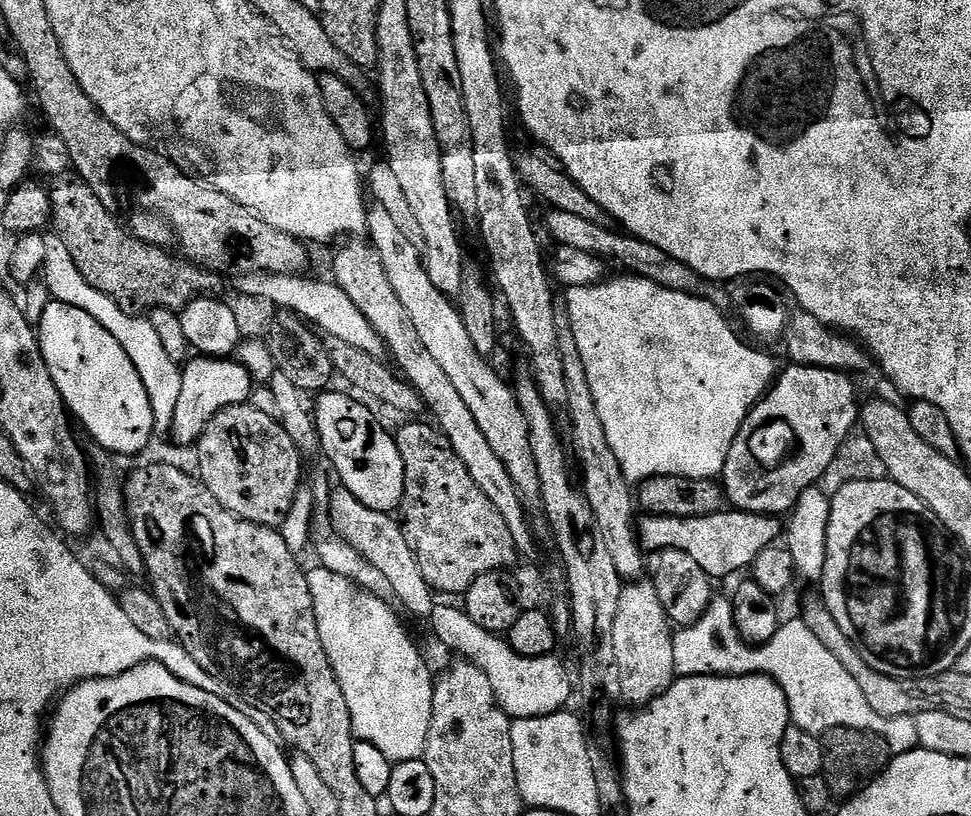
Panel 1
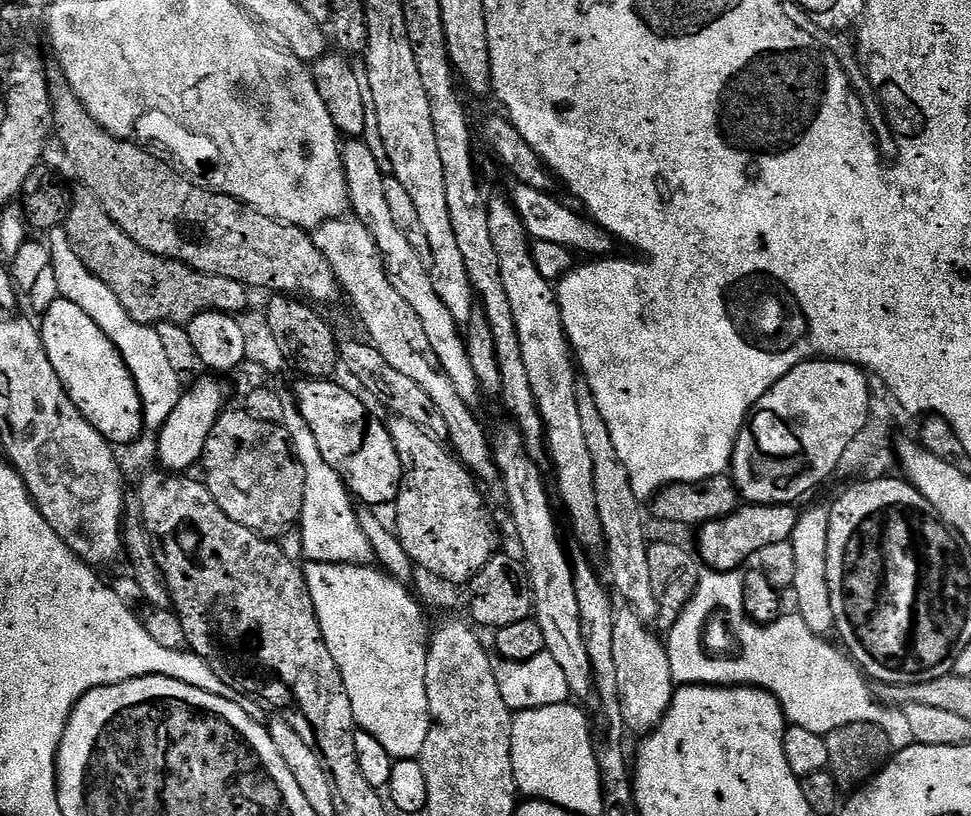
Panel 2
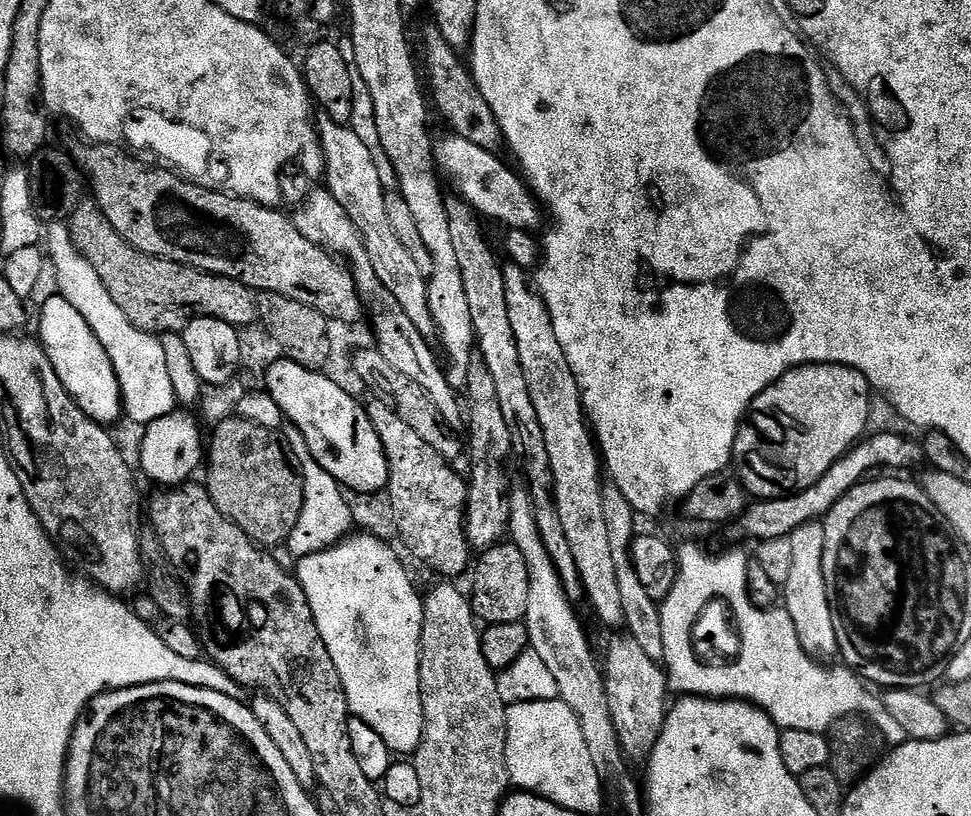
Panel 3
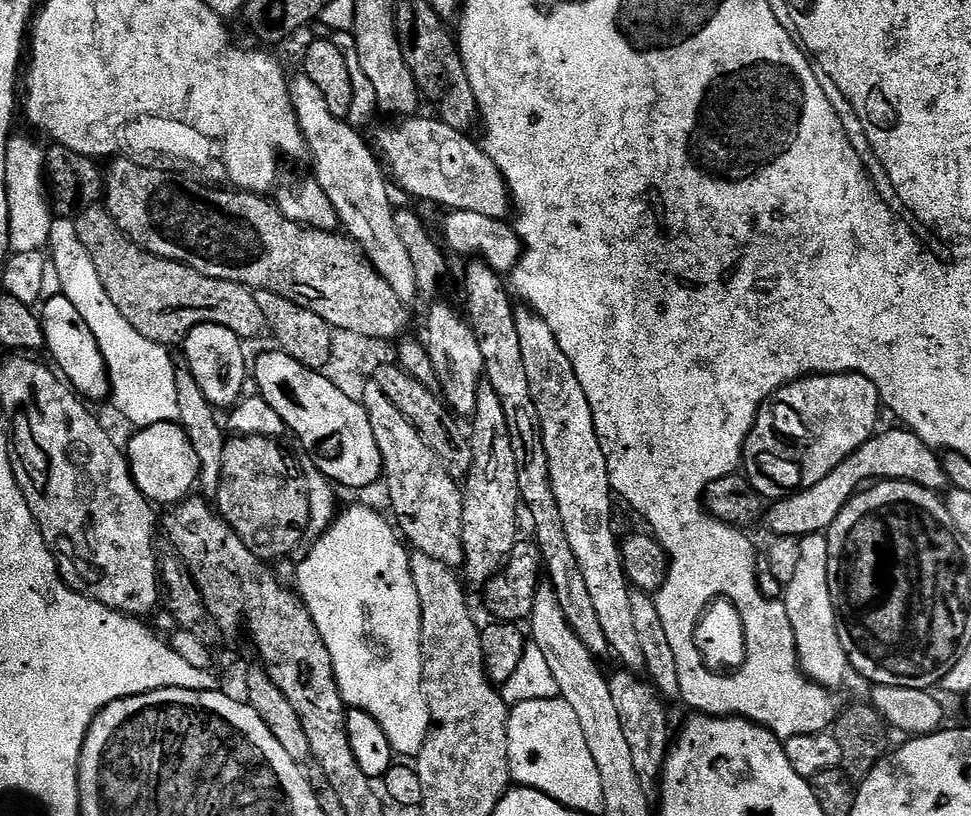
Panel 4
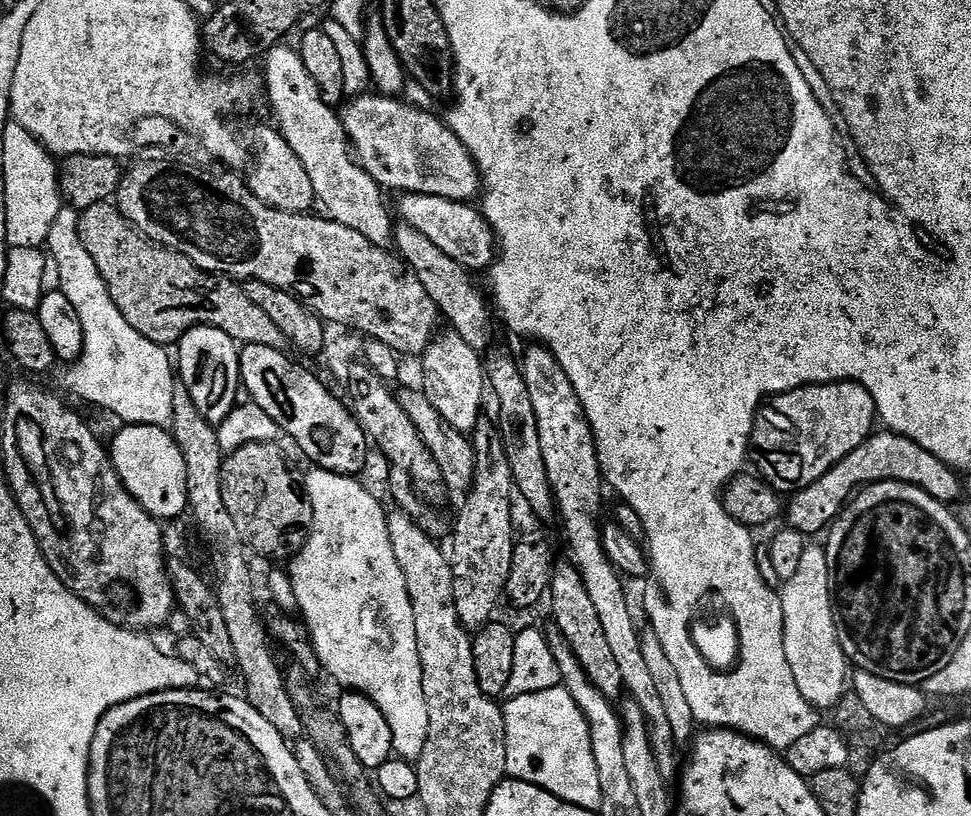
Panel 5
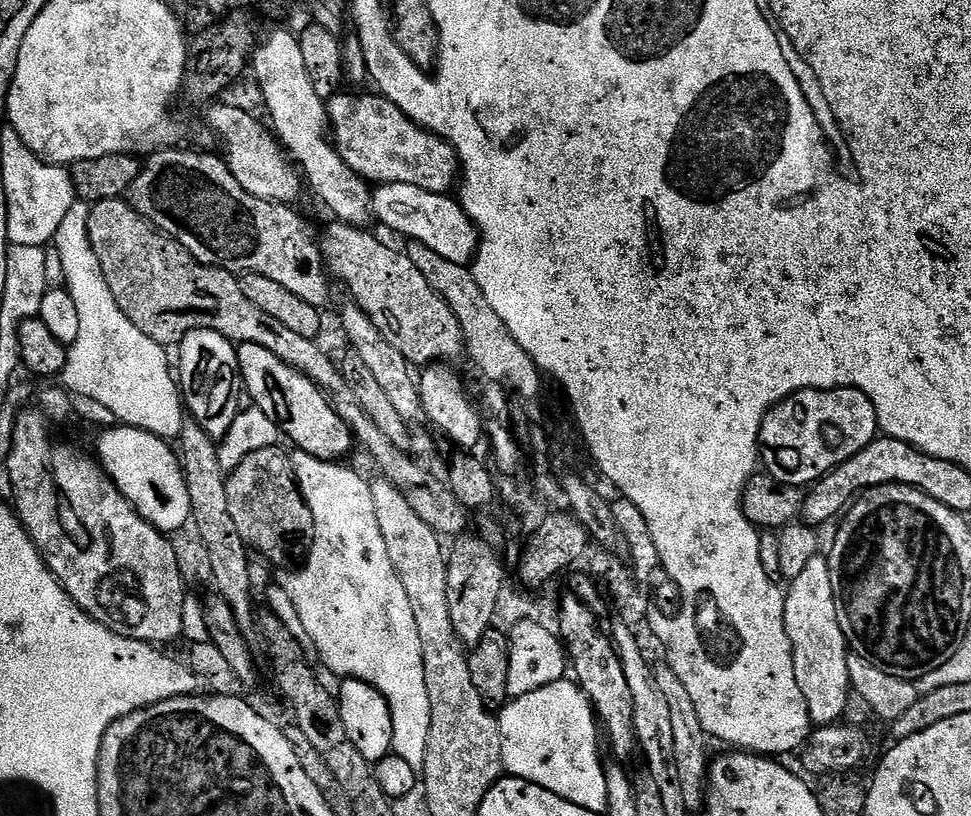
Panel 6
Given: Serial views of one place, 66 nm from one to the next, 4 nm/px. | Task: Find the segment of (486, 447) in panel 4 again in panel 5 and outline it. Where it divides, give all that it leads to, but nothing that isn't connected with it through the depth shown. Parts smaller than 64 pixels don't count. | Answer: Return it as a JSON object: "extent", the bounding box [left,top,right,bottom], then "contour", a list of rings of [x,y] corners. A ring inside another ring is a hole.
{"extent":[450,418,518,630],"contour":[[[481,418],[476,423],[476,429],[470,434],[470,439],[474,450],[476,451],[476,481],[472,484],[472,489],[464,497],[464,505],[460,508],[460,513],[456,516],[456,529],[451,529],[450,535],[452,534],[452,552],[450,548],[450,559],[452,561],[452,573],[454,574],[454,606],[458,610],[458,618],[462,621],[465,628],[469,630],[479,630],[484,627],[485,624],[489,623],[493,619],[492,616],[496,612],[496,603],[499,602],[500,596],[505,595],[508,587],[508,579],[510,578],[510,566],[512,565],[512,555],[516,549],[516,541],[518,539],[517,533],[512,533],[512,496],[514,500],[514,485],[512,483],[512,467],[510,462],[506,458],[506,446],[504,440],[500,436],[500,429],[495,423],[492,424],[488,421],[488,418]]]}

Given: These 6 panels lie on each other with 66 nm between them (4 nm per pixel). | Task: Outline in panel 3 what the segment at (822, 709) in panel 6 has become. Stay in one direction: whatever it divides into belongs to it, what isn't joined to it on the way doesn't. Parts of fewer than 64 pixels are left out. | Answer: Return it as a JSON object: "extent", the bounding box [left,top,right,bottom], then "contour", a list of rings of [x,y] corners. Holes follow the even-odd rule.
{"extent":[782,523,839,662],"contour":[[[823,523],[807,524],[798,530],[794,530],[791,536],[794,542],[794,559],[790,582],[782,585],[782,607],[785,612],[790,614],[794,622],[794,630],[798,630],[798,638],[808,655],[817,662],[828,662],[833,655],[839,653],[838,638],[834,630],[834,616],[830,606],[830,598],[826,590],[826,578],[824,577],[824,551],[826,550],[826,530]]]}

